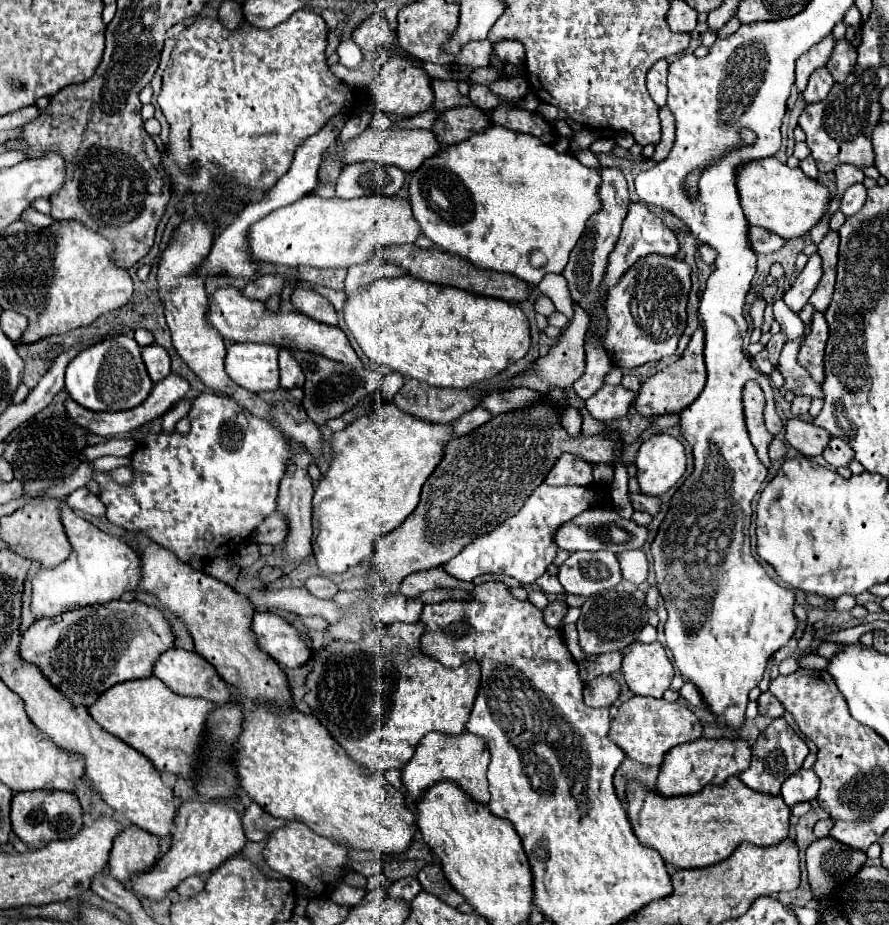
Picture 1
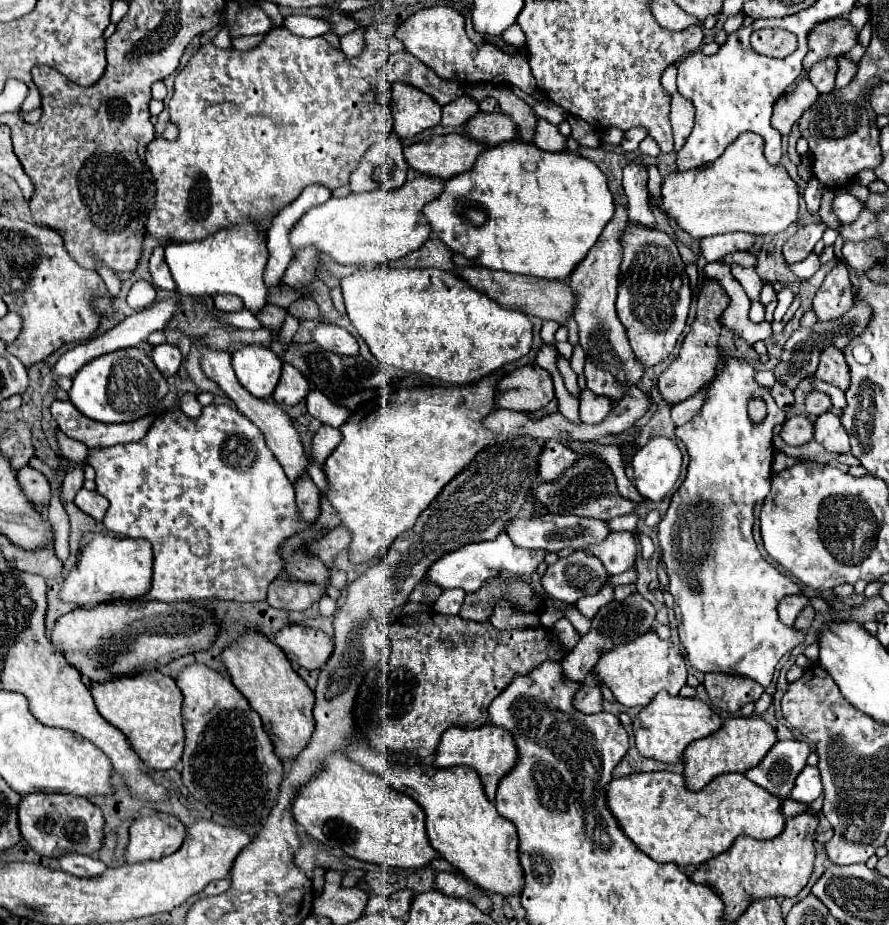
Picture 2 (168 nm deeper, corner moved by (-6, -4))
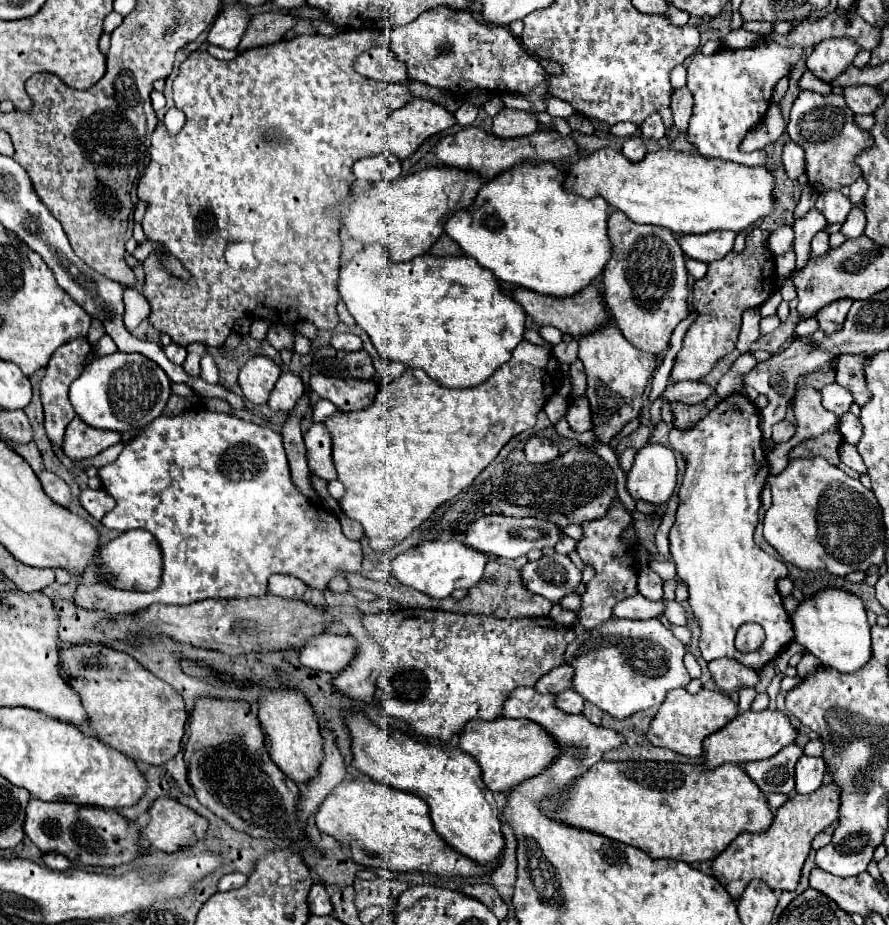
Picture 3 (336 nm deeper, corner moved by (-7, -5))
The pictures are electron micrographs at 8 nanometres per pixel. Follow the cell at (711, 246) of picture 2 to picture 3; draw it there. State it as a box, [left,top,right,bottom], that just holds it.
[679,232,735,262]

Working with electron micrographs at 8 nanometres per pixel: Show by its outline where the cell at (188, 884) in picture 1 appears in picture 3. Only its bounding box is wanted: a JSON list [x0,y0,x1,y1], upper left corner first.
[219,872,247,892]

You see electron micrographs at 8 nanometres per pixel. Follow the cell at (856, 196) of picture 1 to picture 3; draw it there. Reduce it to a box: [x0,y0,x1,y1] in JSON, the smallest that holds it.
[817,190,851,224]

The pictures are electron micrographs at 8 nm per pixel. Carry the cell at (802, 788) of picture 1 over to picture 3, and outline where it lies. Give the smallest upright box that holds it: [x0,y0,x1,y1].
[795,756,825,794]

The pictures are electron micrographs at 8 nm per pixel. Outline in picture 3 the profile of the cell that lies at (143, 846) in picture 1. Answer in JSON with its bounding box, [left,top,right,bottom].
[141,798,207,854]

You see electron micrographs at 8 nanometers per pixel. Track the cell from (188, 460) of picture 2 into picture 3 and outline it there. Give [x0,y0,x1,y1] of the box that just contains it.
[73,408,361,616]

